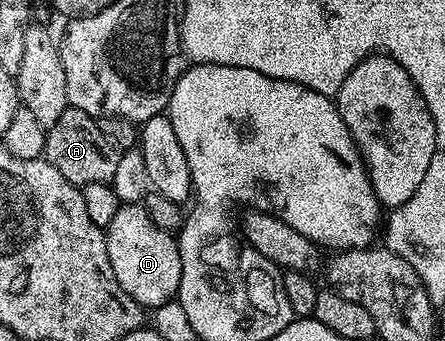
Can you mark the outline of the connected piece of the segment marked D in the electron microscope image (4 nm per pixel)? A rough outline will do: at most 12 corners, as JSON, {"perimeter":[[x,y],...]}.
{"perimeter":[[120,205],[104,240],[141,307],[177,298],[180,244],[144,206]]}

